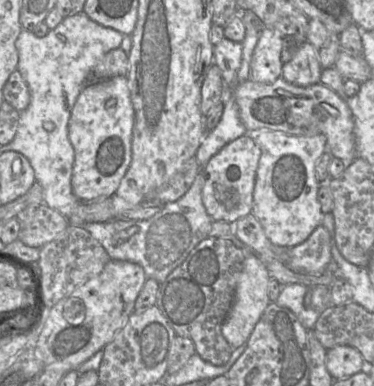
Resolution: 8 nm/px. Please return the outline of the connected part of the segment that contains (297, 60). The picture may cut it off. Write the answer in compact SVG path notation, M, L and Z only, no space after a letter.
M304 42L294 57L283 64L281 78L292 85L307 87L320 83L322 70L315 48Z

